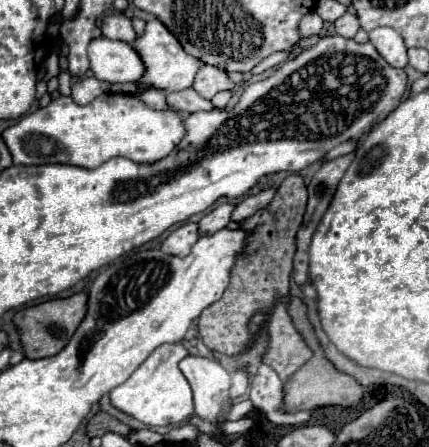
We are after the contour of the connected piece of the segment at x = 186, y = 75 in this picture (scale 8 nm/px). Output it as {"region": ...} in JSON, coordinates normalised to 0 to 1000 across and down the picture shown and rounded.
{"region":[[[350,45],[340,49],[340,67],[326,85],[317,85],[312,94],[322,121],[336,130],[340,143],[340,166],[336,174],[326,174],[326,183],[336,188],[354,188],[359,197],[378,197],[382,206],[410,206],[410,201],[434,201],[452,188],[452,174],[471,148],[471,139],[452,125],[443,125],[424,98],[415,94],[415,85],[373,49],[373,45]]]}

